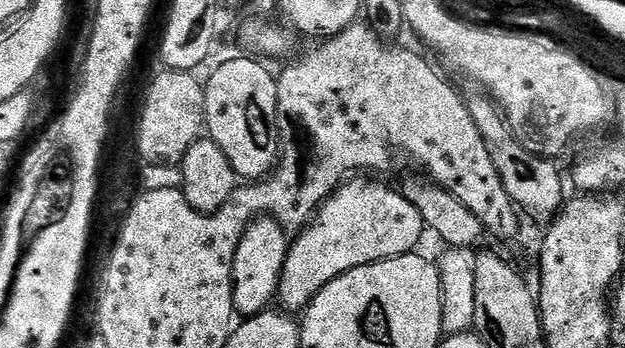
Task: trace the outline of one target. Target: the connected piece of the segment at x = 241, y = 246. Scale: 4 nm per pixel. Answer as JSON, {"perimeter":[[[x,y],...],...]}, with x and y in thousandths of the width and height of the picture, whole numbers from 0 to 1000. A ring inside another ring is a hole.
{"perimeter":[[[418,621],[397,652],[394,672],[387,672],[387,695],[381,695],[371,767],[371,830],[379,911],[395,914],[430,894],[434,874],[429,871],[434,862],[437,871],[448,836],[448,790],[458,764],[462,710],[462,670],[434,621]]]}

